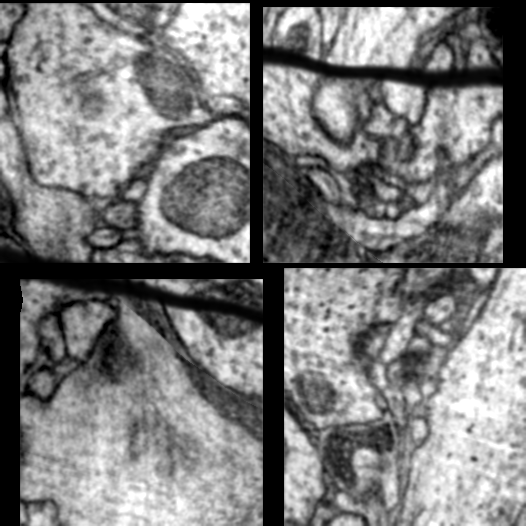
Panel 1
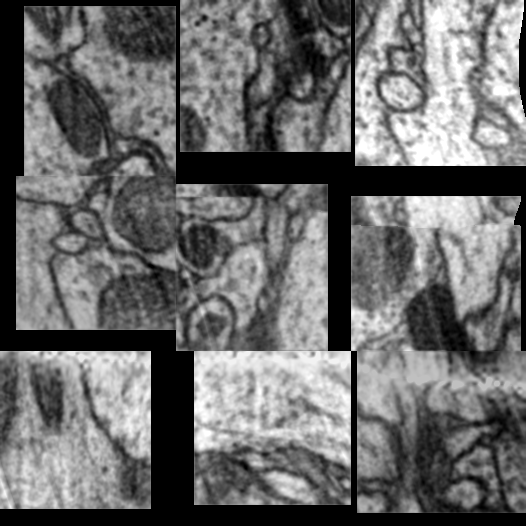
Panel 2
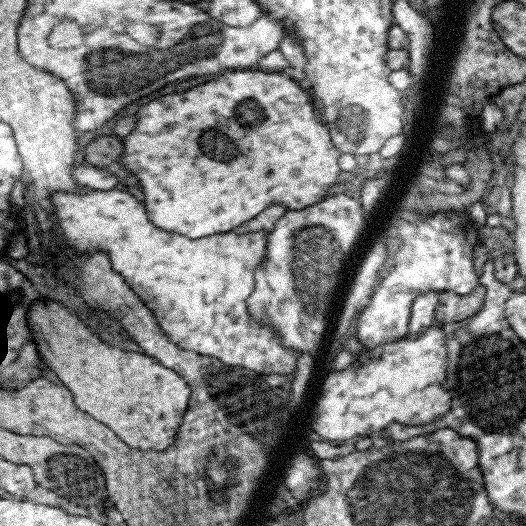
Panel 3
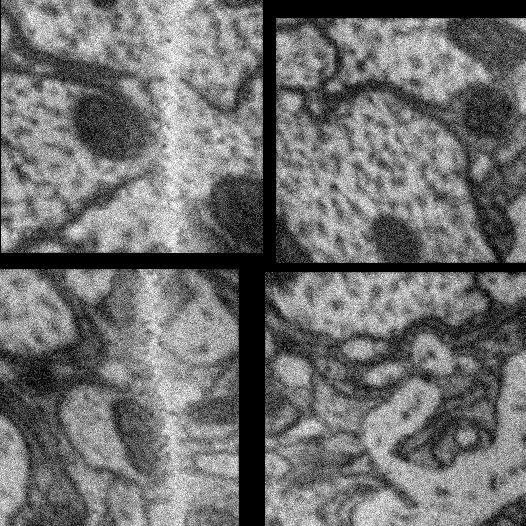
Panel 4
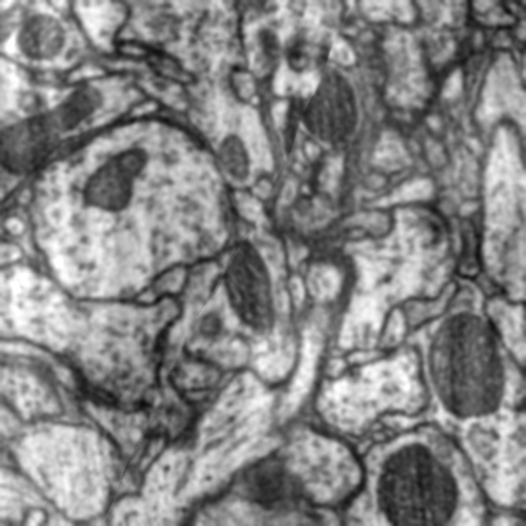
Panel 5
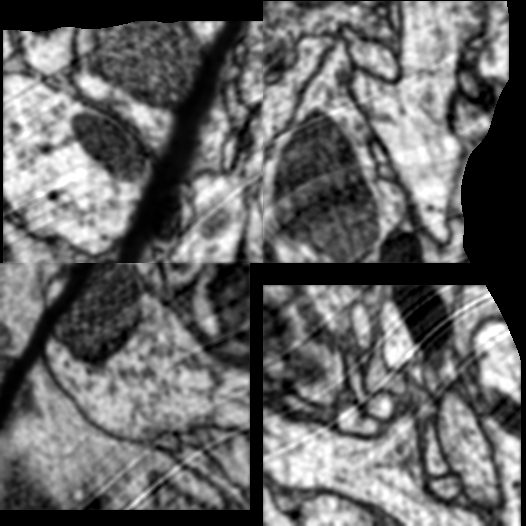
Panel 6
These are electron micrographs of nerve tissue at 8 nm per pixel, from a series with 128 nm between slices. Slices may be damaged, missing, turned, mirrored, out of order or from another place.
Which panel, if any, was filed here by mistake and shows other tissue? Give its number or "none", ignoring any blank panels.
4

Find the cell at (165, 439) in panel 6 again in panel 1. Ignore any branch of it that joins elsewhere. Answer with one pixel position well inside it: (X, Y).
(321, 180)

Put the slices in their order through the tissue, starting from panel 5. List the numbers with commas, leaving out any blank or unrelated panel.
5, 3, 1, 2, 6

